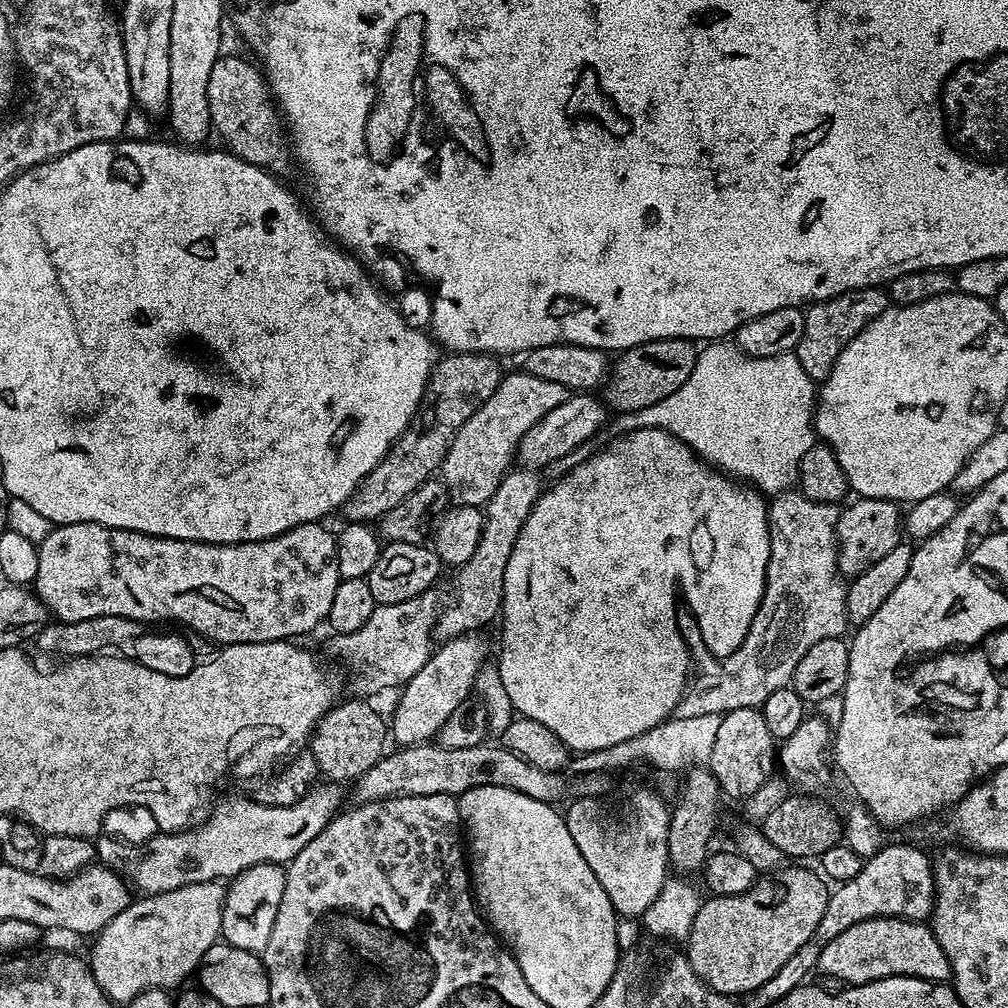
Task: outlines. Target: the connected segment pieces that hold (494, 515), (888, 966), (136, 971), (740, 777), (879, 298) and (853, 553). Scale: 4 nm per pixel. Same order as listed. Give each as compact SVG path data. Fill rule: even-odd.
M523 466L509 470L502 478L498 490L483 505L484 525L470 562L459 565L456 585L452 588L452 601L445 603L436 620L435 635L441 641L455 636L479 633L488 623L495 621L502 606L502 582L506 578L506 562L510 562L510 550L518 542L518 534L536 504L542 491L542 483L535 471Z
M893 916L868 918L866 922L858 922L850 926L850 930L842 930L842 934L834 938L834 942L826 942L826 946L820 952L816 967L819 975L829 976L832 980L841 980L839 983L844 986L869 984L891 976L913 976L937 982L948 982L952 979L950 962L942 946L938 946L938 938L934 938L931 927L919 920L904 920Z
M214 880L178 886L178 890L166 890L162 894L133 899L132 903L126 906L126 910L122 910L122 914L115 916L95 937L96 945L92 948L92 960L90 959L94 982L102 986L113 1005L126 1006L146 990L173 990L172 988L176 987L179 989L179 984L191 972L193 975L199 969L206 950L210 950L210 946L214 946L221 939L225 893L225 885Z
M760 708L730 710L721 716L720 722L713 752L706 761L707 767L720 784L720 791L725 797L747 798L773 775L774 741L770 729L766 727L766 718Z
M883 287L859 288L846 294L838 294L829 300L820 300L804 312L804 333L794 349L802 370L810 374L814 382L822 382L830 374L838 354L874 318L878 318L890 307L888 293Z
M878 498L853 499L853 504L841 511L836 527L838 551L836 565L840 567L840 575L851 578L862 574L862 570L870 570L874 562L878 562L889 550L894 550L902 542L902 508L895 500L879 500Z

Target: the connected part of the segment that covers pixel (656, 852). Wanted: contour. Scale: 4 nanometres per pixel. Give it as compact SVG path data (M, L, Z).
M636 788L616 809L611 812L608 808L599 808L596 800L572 800L569 803L568 812L563 813L566 826L570 830L570 838L574 838L574 846L578 846L578 851L582 854L582 858L586 858L586 866L590 866L590 870L594 870L594 878L598 878L598 882L602 882L602 890L606 890L606 898L610 898L610 902L614 906L614 910L621 917L643 917L644 911L650 902L654 902L654 898L658 898L658 892L662 890L665 880L670 876L670 865L668 862L668 827L670 826L670 818L672 813L669 805L664 805L664 800L652 788Z

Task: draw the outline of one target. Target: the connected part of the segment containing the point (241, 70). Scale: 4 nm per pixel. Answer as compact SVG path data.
M228 54L221 55L217 60L208 92L211 131L216 136L220 135L228 143L225 144L227 151L233 152L238 158L266 168L273 174L281 174L294 164L289 141L280 137L282 116L263 71L251 59L248 60Z

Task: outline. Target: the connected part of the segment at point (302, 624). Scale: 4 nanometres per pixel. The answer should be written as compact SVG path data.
M78 522L77 524L61 524L53 527L47 538L38 546L38 574L34 581L36 597L45 604L49 613L60 622L82 622L86 618L102 618L103 616L117 616L118 618L134 618L145 622L156 620L177 620L185 629L191 630L197 636L203 636L209 642L227 646L230 644L253 644L254 642L270 642L271 640L292 640L304 636L315 630L319 624L323 625L330 614L330 605L334 603L334 594L340 585L340 571L338 570L338 550L336 549L336 532L323 528L323 523L299 524L274 538L266 538L258 542L245 544L203 544L189 540L175 540L151 536L141 532L131 532L121 528L107 528L101 524Z

